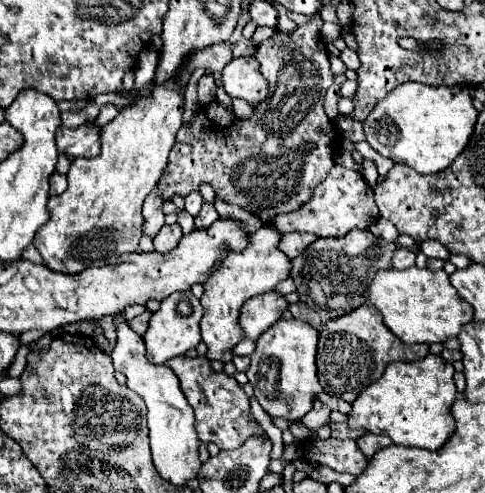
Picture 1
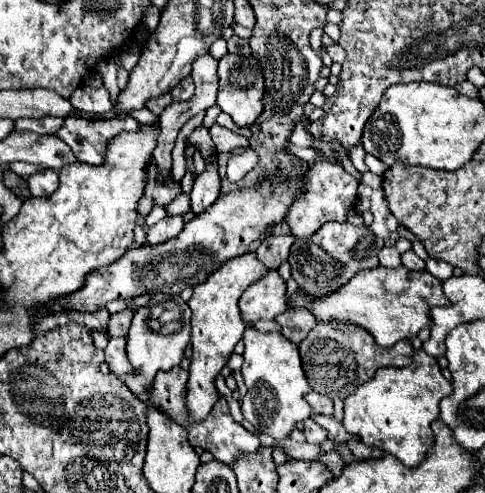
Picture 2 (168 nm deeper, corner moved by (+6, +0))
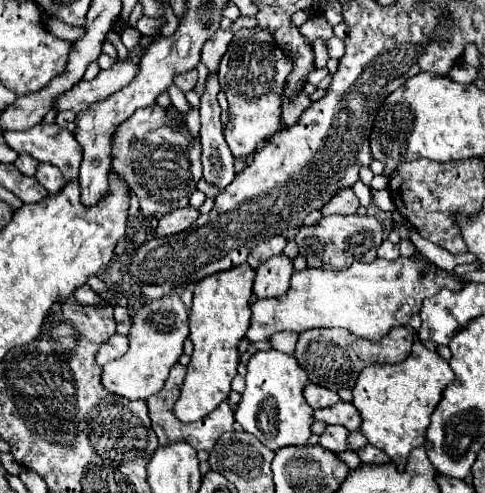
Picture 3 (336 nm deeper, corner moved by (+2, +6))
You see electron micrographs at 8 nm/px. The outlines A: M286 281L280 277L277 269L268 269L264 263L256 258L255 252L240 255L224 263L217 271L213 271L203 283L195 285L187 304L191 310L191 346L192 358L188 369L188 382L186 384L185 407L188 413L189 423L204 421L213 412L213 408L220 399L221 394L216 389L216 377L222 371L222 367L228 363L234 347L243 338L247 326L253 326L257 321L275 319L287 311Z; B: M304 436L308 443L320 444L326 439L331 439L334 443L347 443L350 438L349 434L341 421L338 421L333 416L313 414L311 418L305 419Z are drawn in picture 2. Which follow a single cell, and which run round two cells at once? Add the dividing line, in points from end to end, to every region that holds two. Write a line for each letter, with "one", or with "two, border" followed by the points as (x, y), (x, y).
A: two, border (269, 269), (238, 298), (241, 316), (248, 324)
B: two, border (311, 417), (327, 432), (329, 438)

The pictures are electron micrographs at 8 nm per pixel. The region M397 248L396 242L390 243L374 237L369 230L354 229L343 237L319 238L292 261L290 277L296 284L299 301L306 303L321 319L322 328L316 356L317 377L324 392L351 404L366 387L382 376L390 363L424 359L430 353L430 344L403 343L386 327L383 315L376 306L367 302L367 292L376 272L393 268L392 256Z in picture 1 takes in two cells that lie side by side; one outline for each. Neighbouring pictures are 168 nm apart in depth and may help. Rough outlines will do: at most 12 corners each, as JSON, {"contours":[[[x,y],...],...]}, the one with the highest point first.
{"contours":[[[354,229],[292,261],[322,327],[367,302],[397,248]],[[366,302],[321,328],[324,392],[352,404],[390,363],[424,359]]]}

